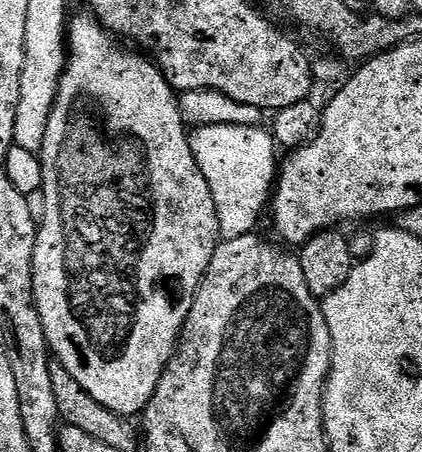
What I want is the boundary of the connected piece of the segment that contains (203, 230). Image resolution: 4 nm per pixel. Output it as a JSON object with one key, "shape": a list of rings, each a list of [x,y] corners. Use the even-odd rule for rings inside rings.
{"shape":[[[85,16],[78,17],[75,21],[73,18],[69,22],[66,69],[58,81],[58,94],[50,112],[48,127],[44,131],[40,154],[43,167],[40,191],[46,200],[46,210],[38,227],[36,251],[32,259],[32,287],[34,302],[40,311],[46,343],[53,360],[59,361],[64,371],[68,371],[68,375],[72,375],[72,379],[76,379],[76,383],[80,383],[80,387],[84,387],[84,391],[88,391],[88,395],[96,399],[96,403],[104,403],[108,411],[116,411],[122,417],[134,419],[137,418],[137,413],[138,416],[145,414],[146,404],[152,399],[160,383],[160,375],[166,370],[166,364],[174,354],[178,336],[182,334],[182,328],[188,319],[188,311],[192,311],[194,297],[206,277],[208,263],[212,263],[212,255],[220,240],[216,199],[212,199],[208,179],[204,179],[192,155],[188,126],[182,118],[179,94],[170,86],[168,79],[164,79],[164,75],[149,56],[123,47],[93,16]]]}

